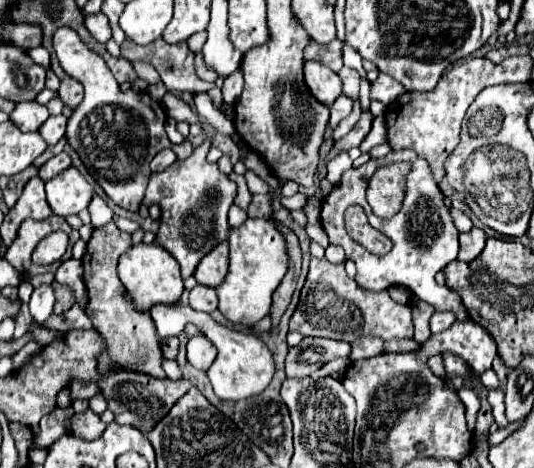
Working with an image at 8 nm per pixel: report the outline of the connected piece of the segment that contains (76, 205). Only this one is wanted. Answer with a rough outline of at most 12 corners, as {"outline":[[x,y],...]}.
{"outline":[[75,167],[45,183],[51,211],[87,209],[93,187]]}

